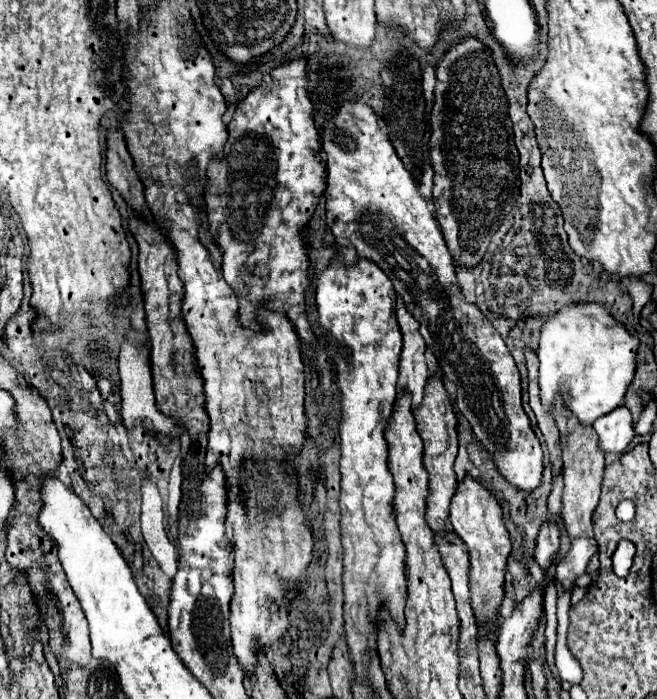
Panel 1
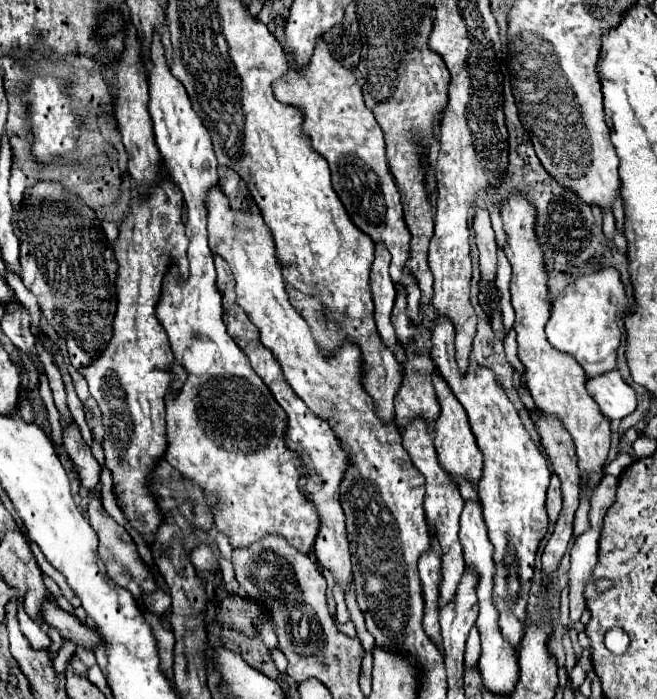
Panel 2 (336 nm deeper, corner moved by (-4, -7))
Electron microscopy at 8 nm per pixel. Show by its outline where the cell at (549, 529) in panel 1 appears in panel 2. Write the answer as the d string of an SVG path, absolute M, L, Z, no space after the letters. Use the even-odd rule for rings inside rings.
M552 473L550 477L550 487L548 487L548 499L546 499L546 511L548 517L554 521L558 519L558 513L562 509L562 491L560 491L560 479Z

